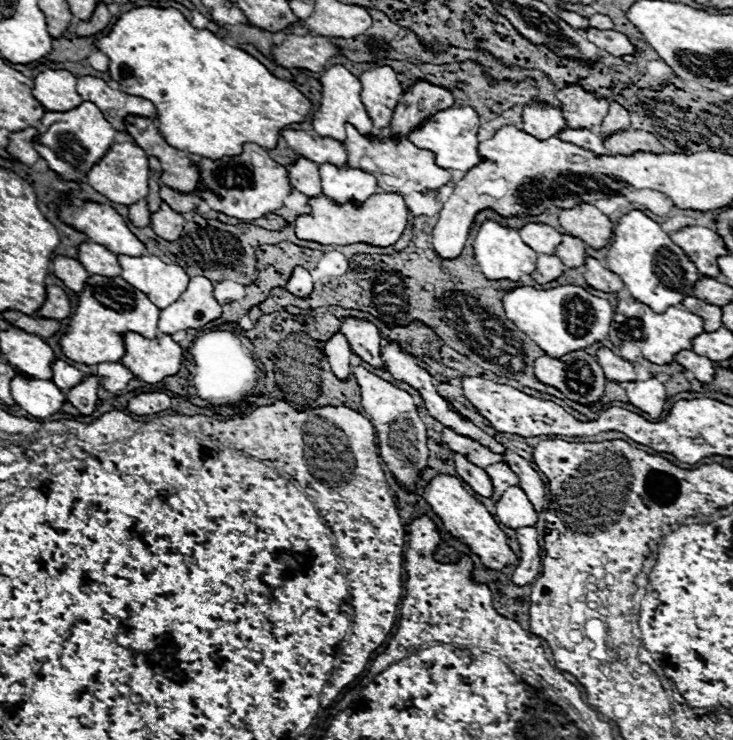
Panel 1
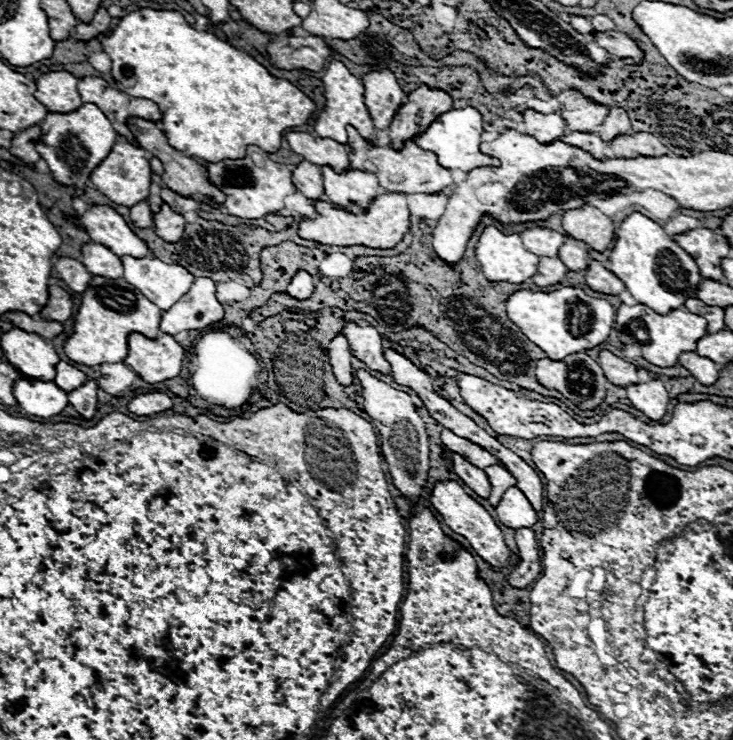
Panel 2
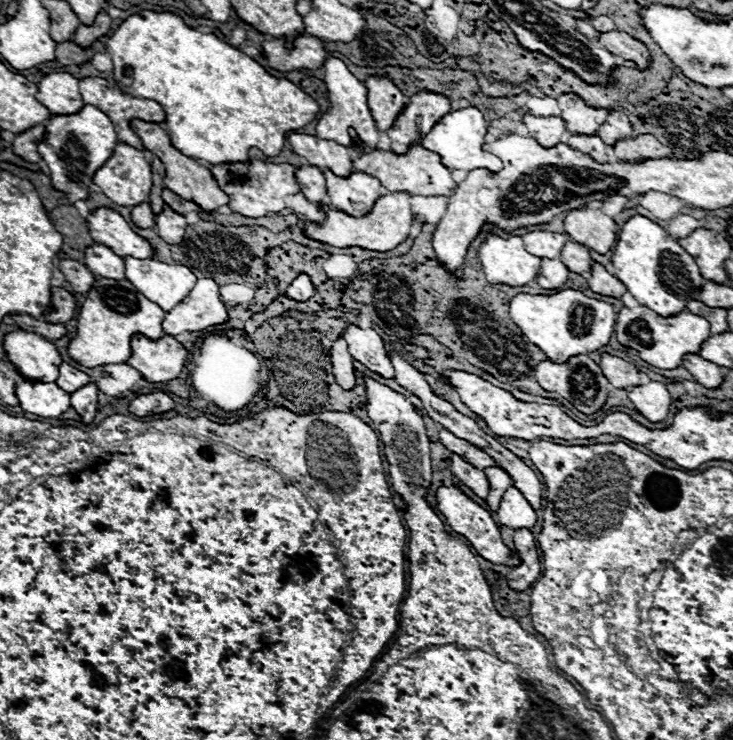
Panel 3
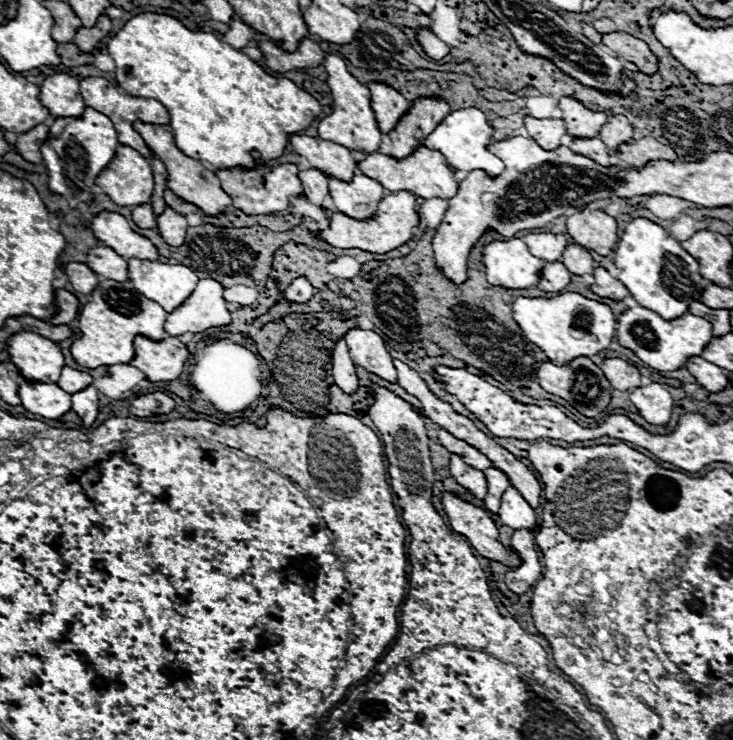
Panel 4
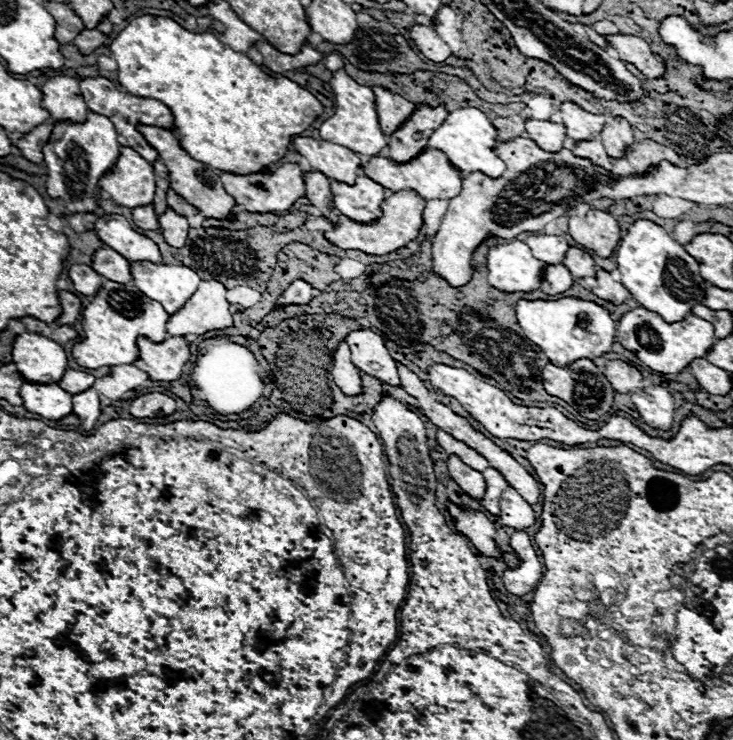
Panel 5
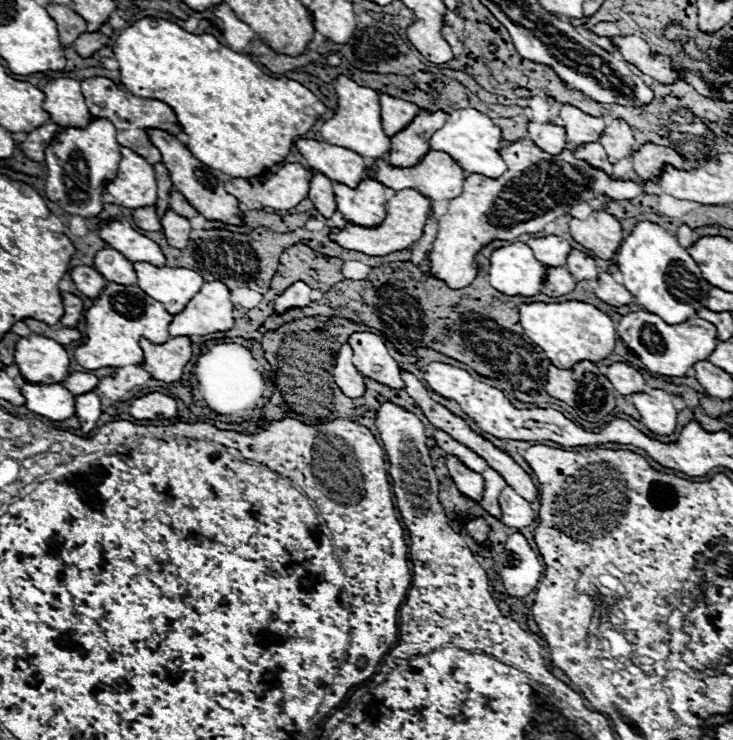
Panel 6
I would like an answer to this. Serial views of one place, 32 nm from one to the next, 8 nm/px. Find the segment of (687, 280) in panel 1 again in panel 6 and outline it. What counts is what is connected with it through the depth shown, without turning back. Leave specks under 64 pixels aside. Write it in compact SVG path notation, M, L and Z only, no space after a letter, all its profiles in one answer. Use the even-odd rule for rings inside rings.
M638 222L632 228L632 232L618 246L616 264L618 264L618 270L620 270L622 284L630 290L630 294L634 296L634 302L648 312L656 312L668 324L680 324L680 322L688 320L690 316L694 316L696 314L694 308L704 304L704 300L708 296L708 290L710 290L710 284L702 278L702 272L700 272L698 264L686 252L686 248L682 248L672 234L668 234L664 228L660 228L658 224L652 224L652 222Z

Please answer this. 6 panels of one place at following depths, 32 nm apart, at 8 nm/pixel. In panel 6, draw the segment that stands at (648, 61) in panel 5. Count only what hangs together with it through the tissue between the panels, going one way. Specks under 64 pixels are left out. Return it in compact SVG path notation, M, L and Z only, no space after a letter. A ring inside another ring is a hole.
M616 36L610 40L618 48L618 52L624 56L624 60L634 64L640 72L652 76L654 80L672 82L674 72L670 68L670 58L652 52L650 46L642 38L638 38L638 36Z

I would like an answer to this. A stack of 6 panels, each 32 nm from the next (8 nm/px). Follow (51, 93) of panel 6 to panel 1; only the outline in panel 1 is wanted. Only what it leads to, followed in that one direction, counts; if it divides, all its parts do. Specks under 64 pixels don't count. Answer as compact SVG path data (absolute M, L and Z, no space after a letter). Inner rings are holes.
M44 70L34 78L32 94L46 110L66 112L82 104L76 92L76 76L68 70Z

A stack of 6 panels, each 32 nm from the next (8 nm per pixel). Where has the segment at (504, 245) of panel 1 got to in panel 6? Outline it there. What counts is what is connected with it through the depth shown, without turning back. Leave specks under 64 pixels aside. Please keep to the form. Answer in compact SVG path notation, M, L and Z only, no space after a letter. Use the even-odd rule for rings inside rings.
M512 242L496 248L490 256L488 280L506 296L534 296L542 290L546 266L534 258L524 242Z

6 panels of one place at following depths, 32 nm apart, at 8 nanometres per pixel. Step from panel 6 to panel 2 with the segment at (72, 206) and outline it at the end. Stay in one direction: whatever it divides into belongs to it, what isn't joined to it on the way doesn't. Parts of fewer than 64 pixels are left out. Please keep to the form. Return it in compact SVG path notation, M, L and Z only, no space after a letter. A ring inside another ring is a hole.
M84 102L78 110L58 114L48 112L46 118L40 122L42 136L38 142L50 146L58 158L44 158L54 172L54 178L66 186L74 186L76 194L84 192L84 186L90 182L90 172L110 154L116 142L116 130L112 128L110 120L102 114L102 110L90 102Z

